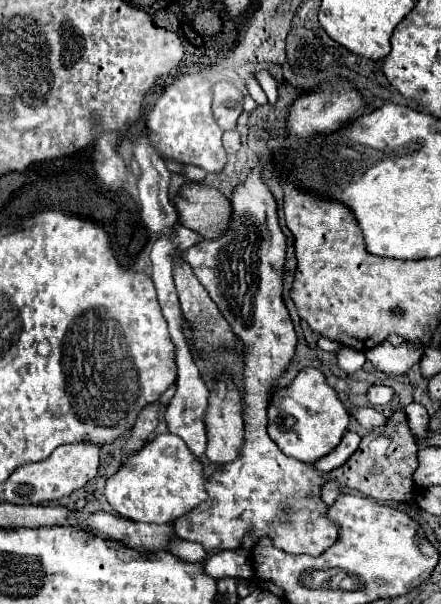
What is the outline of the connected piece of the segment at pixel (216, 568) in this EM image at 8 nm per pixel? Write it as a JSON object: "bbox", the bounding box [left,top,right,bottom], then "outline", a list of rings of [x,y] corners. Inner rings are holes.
{"bbox":[205,549,253,579],"outline":[[[249,549],[219,551],[205,561],[205,573],[215,579],[221,579],[221,577],[249,579],[249,577],[253,577],[251,551]]]}

